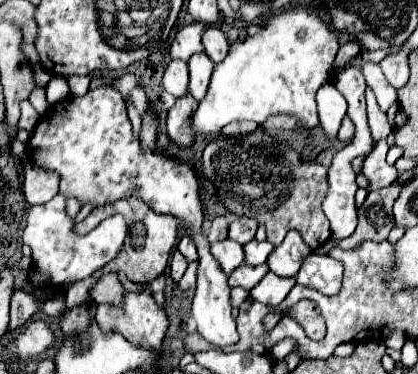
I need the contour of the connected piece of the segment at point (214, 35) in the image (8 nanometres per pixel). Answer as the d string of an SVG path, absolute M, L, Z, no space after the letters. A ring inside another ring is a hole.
M209 25L203 31L203 47L205 47L205 53L211 57L211 61L219 63L229 51L229 41L217 25Z

